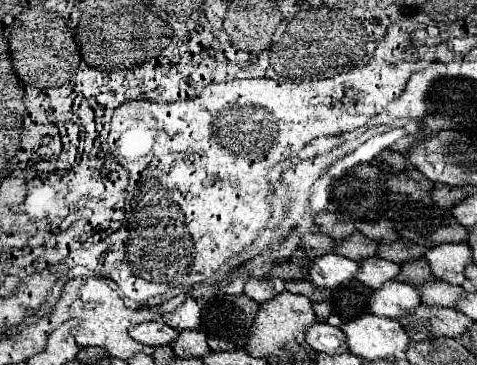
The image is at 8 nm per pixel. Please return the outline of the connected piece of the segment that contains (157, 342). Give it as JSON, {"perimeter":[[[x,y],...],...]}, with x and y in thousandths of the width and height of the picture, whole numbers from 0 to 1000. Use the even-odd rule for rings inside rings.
{"perimeter":[[[327,877],[285,888],[268,910],[285,937],[294,937],[302,948],[344,948],[344,942],[356,942],[361,932],[369,932],[369,921],[373,921],[373,904],[361,904],[352,888],[327,882]]]}

